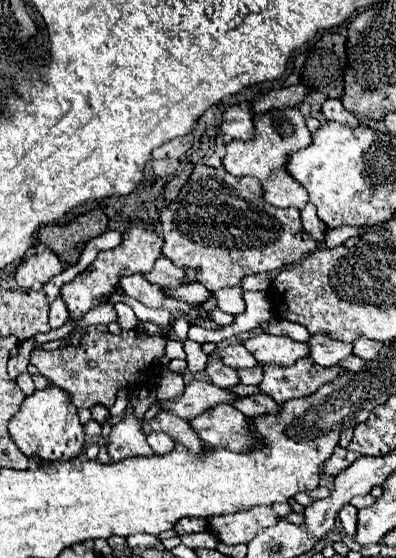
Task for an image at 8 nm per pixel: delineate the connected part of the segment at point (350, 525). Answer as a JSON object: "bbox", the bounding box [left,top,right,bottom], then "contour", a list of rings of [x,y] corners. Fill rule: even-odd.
{"bbox":[338,504,358,536],"contour":[[[346,504],[346,506],[338,512],[340,522],[342,522],[346,534],[350,534],[350,536],[356,534],[356,514],[358,514],[358,510],[356,510],[352,504]]]}

